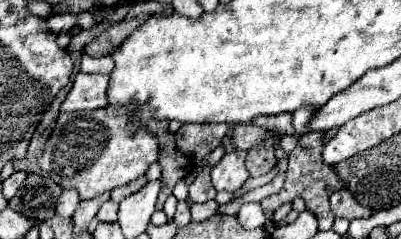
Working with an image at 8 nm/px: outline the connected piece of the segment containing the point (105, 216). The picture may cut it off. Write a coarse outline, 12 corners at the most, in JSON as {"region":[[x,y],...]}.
{"region":[[112,200],[100,206],[96,218],[100,222],[116,222],[118,204]]}

